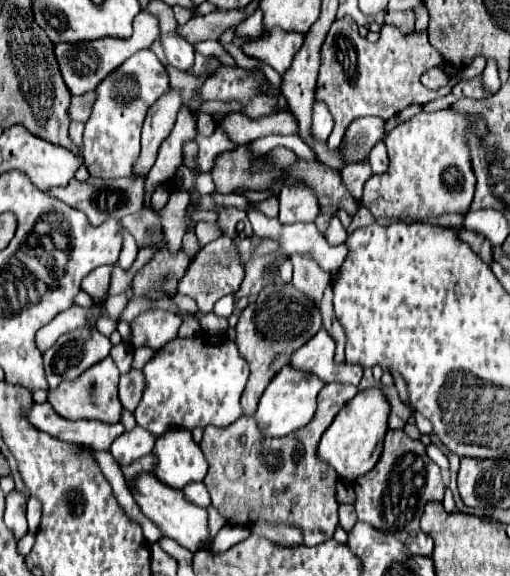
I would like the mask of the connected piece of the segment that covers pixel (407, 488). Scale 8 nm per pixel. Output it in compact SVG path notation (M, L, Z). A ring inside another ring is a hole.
M389 428L379 462L371 472L359 476L353 482L353 488L359 522L367 522L373 528L397 538L411 554L431 554L433 540L419 528L419 516L427 500L443 500L445 484L441 480L439 466L427 456L421 440L409 438L403 430Z

